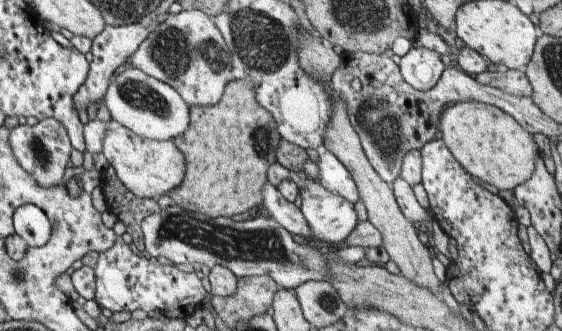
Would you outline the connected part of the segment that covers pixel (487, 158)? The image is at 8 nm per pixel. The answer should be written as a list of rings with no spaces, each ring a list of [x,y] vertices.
[[[476,101],[444,108],[439,120],[439,137],[464,170],[498,190],[514,190],[533,175],[535,162],[542,153],[532,136],[513,116],[497,106]]]

